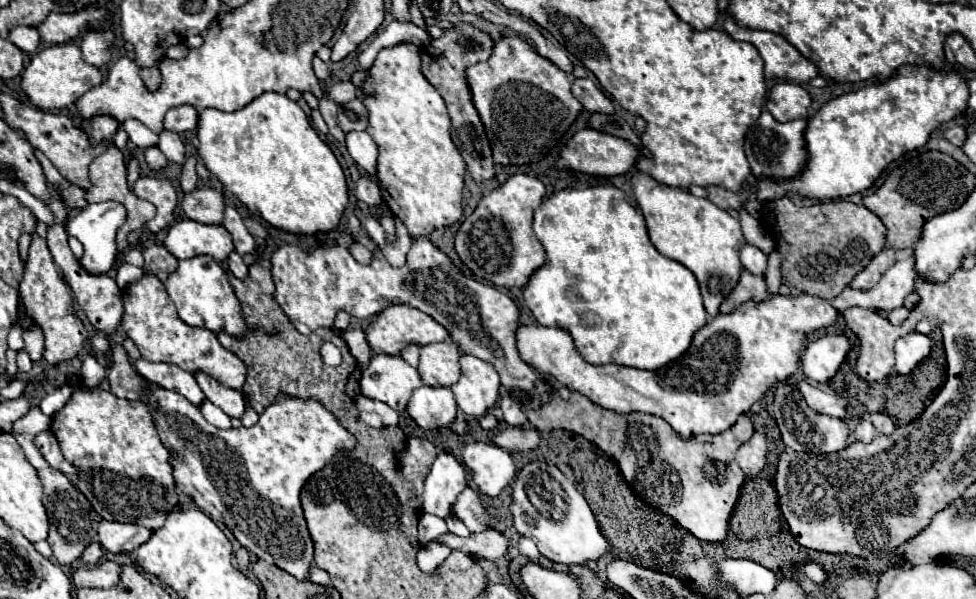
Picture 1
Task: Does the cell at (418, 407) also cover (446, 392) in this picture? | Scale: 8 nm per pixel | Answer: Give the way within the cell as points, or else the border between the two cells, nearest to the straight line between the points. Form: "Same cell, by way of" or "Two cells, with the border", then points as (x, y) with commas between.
Same cell, by way of (422, 398)

